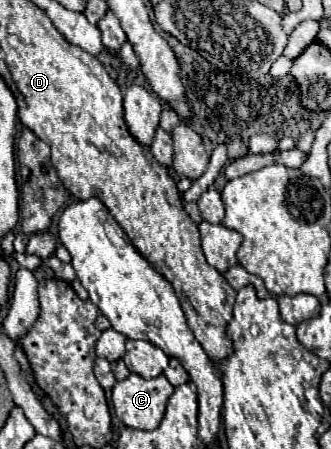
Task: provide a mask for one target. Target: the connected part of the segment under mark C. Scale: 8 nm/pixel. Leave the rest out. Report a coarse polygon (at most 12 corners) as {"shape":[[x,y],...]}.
{"shape":[[130,373],[112,387],[116,417],[156,429],[174,387]]}

